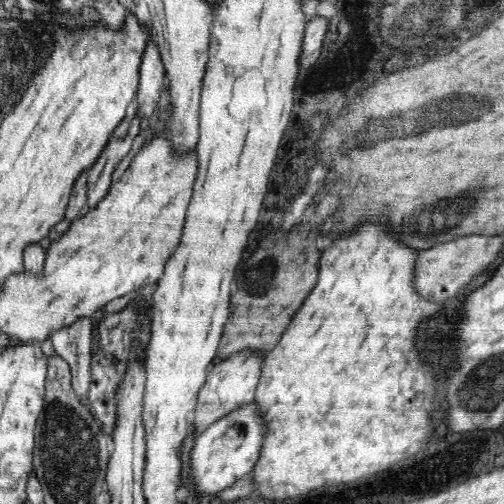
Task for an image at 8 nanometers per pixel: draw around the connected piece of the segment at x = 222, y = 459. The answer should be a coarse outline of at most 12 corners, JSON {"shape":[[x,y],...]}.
{"shape":[[252,402],[195,438],[188,472],[214,497],[253,472],[265,435]]}

